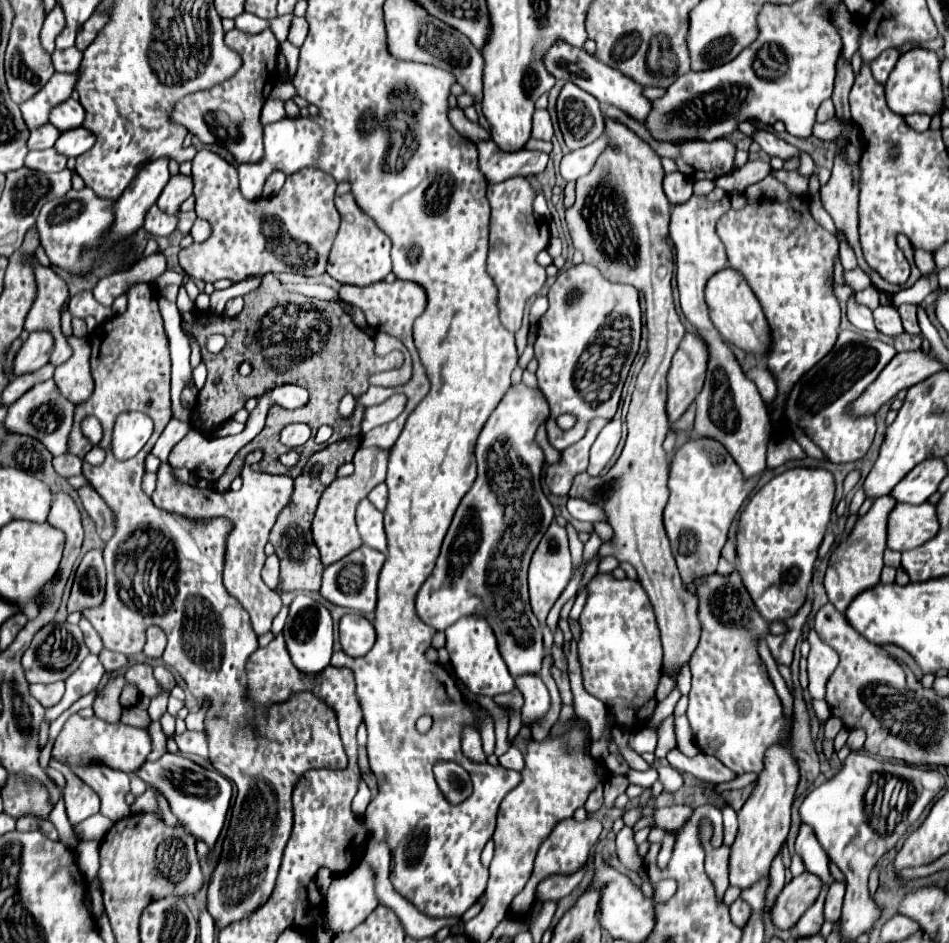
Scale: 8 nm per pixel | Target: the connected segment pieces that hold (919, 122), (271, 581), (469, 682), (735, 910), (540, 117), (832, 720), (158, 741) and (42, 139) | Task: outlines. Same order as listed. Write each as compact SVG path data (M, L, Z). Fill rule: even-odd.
M912 113L912 115L904 117L904 119L906 119L906 123L908 123L912 129L916 129L916 131L926 131L926 129L930 127L930 117L924 115L924 113Z
M270 555L266 559L266 565L262 569L262 579L272 591L278 591L278 587L280 587L280 563L278 563L276 555Z
M472 615L448 627L446 629L446 651L450 655L450 663L454 667L456 677L464 683L464 687L470 693L496 697L500 693L510 693L515 688L514 678L510 675L504 659L498 653L496 637L484 619Z
M736 899L736 901L732 903L732 907L730 907L730 917L732 917L732 921L734 921L738 927L744 927L744 923L748 923L750 915L752 915L752 909L750 909L748 903L744 903L742 899Z
M546 109L536 111L534 119L532 119L532 139L542 139L542 141L550 141L554 135L552 129L552 121Z
M830 716L823 727L824 738L828 740L834 740L838 732L844 727L843 722L835 717Z
M158 721L150 723L150 737L152 737L152 753L148 755L148 761L154 763L156 759L160 759L167 752L168 738L164 735Z
M46 123L46 125L30 131L28 147L30 149L50 149L50 147L54 147L58 137L60 137L60 131L56 131L56 127L52 127L52 123Z

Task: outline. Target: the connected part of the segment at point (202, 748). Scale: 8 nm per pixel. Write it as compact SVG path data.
M184 731L184 733L174 733L172 739L178 743L182 753L196 753L200 757L208 757L208 745L206 745L206 735L198 731Z

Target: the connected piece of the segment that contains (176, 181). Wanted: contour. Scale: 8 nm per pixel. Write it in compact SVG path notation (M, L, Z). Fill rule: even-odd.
M172 175L168 185L164 187L162 195L158 197L156 205L164 211L164 213L170 213L174 215L176 211L180 211L180 203L192 195L192 175Z

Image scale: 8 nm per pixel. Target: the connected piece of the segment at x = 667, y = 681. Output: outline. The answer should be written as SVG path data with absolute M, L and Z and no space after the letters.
M662 675L660 683L657 687L656 698L662 701L669 696L675 686L675 682L667 675Z

